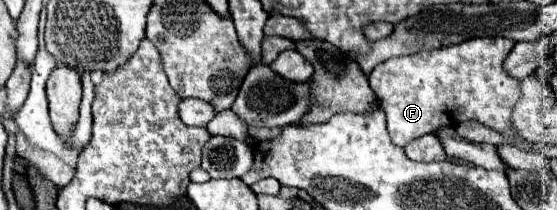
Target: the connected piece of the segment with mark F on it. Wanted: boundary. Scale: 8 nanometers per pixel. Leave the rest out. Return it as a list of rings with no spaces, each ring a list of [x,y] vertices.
[[[476,37],[458,45],[424,49],[408,57],[394,57],[386,63],[380,63],[368,77],[370,87],[380,99],[380,109],[388,115],[388,133],[392,143],[398,147],[406,147],[414,139],[420,139],[422,135],[428,135],[438,127],[450,127],[464,121],[478,121],[500,135],[518,137],[512,127],[512,111],[520,99],[519,80],[510,77],[503,69],[504,59],[512,51],[512,47],[514,41],[504,37]]]

